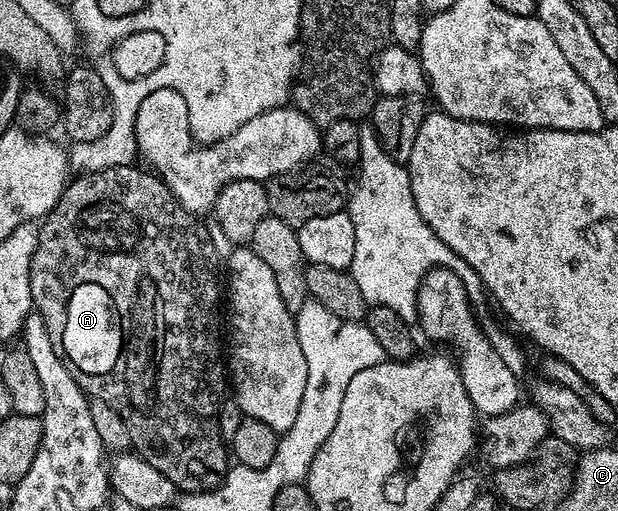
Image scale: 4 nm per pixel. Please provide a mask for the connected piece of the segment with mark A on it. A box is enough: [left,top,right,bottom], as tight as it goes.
[30,165,230,489]

